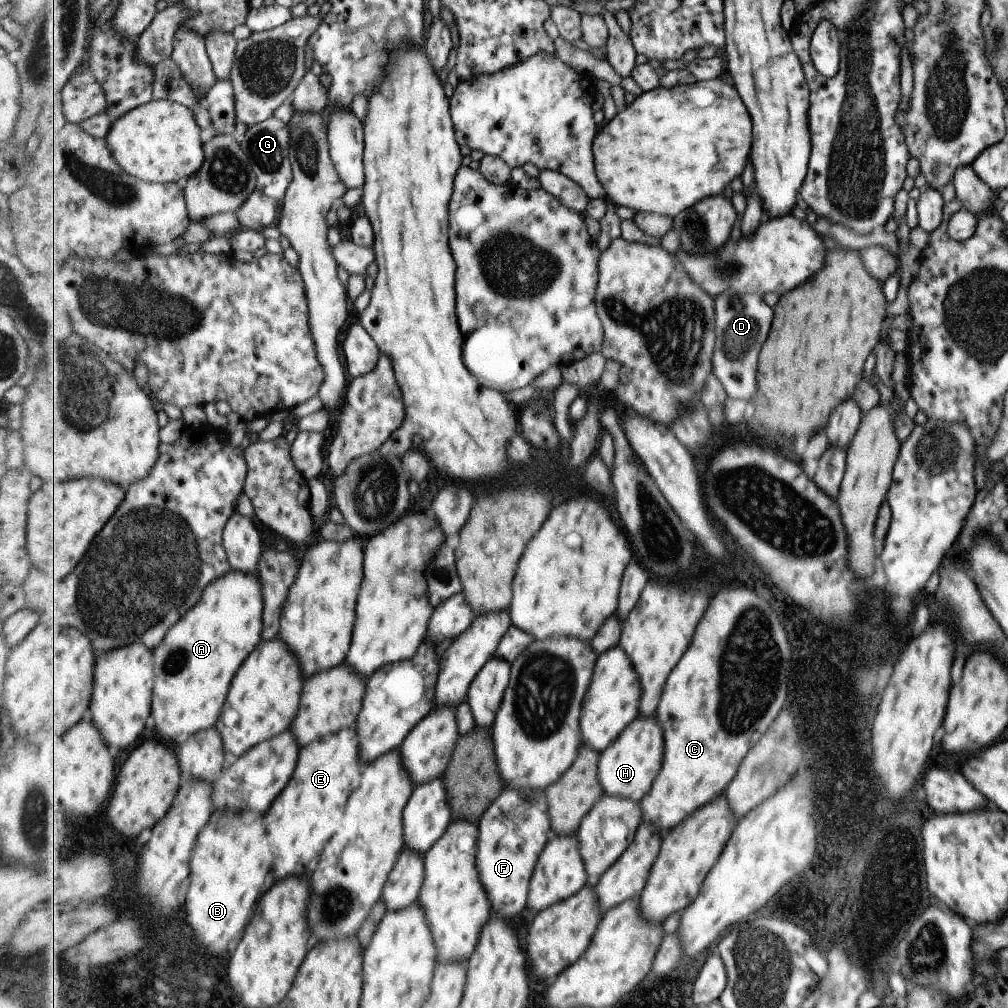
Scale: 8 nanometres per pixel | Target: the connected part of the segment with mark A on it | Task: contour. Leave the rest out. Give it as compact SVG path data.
M232 570L227 576L214 580L203 592L202 599L171 628L167 640L154 649L155 668L155 700L153 711L153 728L159 734L178 748L191 736L213 728L219 722L223 712L223 704L230 694L231 685L235 675L249 658L249 654L262 642L265 630L264 612L266 611L265 598L263 597L263 580L259 572L241 572Z

